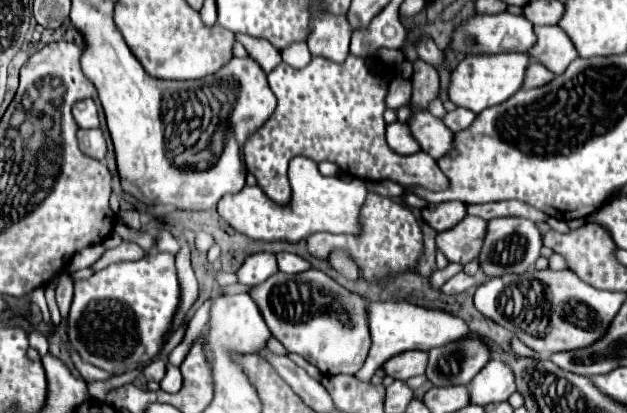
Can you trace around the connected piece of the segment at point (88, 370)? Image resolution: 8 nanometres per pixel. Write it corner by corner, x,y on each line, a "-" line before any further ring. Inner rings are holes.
69,347
69,351
71,354
72,361
76,370
80,373
81,378
86,382
93,382
93,381
103,381
107,380
108,378
112,377
112,374
94,367
89,363
86,363
81,359
79,354

